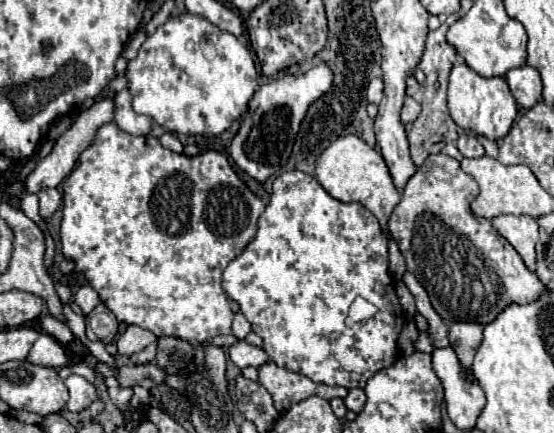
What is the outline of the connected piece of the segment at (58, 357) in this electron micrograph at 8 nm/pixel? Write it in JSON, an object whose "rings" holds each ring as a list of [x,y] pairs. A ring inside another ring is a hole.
{"rings":[[[42,333],[38,341],[32,345],[28,361],[34,365],[50,365],[50,367],[68,363],[68,359],[64,357],[64,347],[48,333]]]}

